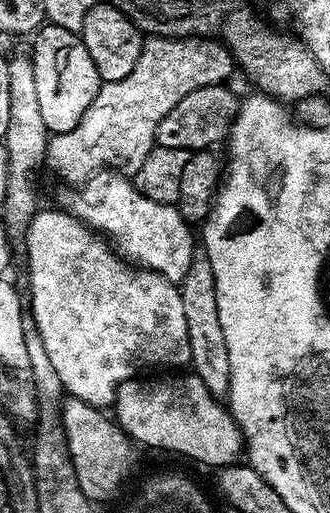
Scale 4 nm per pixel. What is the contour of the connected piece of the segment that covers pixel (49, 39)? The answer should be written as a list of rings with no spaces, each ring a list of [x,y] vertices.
[[[49,22],[36,33],[35,39],[31,61],[35,93],[46,130],[49,134],[75,130],[101,89],[99,70],[95,70],[95,62],[91,62],[91,54],[87,54],[87,46],[78,33]]]

